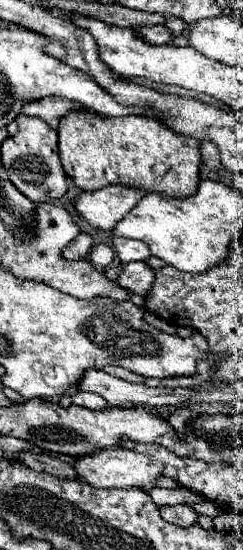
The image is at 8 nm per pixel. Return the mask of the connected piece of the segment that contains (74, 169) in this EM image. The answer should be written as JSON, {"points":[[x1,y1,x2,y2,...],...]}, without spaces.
{"points":[[72,111,60,121,58,127,58,155,66,175,82,191,96,191,106,185,126,185,144,193,164,193,168,197,184,199,196,193,200,181,200,143,196,139,170,131,162,121,152,117,96,117,94,113,86,115,84,111]]}

